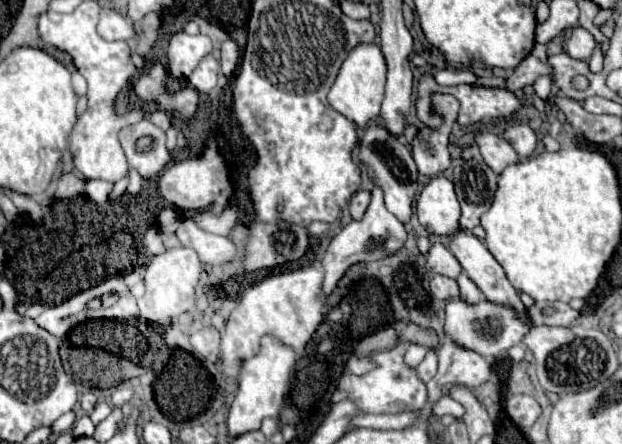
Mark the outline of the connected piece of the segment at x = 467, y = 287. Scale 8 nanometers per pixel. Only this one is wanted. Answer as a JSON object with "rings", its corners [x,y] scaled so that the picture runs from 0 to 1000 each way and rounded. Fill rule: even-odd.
{"rings":[[[741,613],[741,622],[735,626],[735,640],[738,640],[738,653],[741,653],[738,671],[741,671],[744,680],[751,680],[751,685],[767,685],[767,680],[777,676],[773,653],[754,631],[754,622],[748,622],[748,613]]]}

